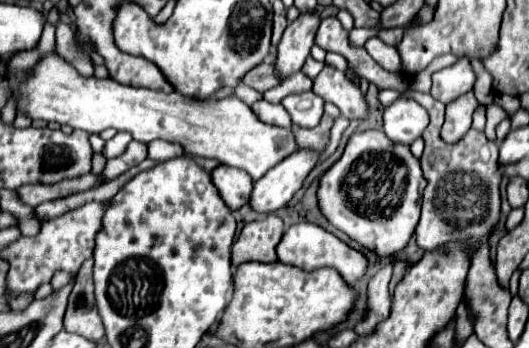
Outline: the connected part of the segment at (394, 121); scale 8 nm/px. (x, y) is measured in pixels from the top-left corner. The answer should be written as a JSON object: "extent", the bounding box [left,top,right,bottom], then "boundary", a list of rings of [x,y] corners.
{"extent":[383,95,429,145],"boundary":[[[401,95],[393,105],[385,109],[383,121],[383,131],[393,143],[411,145],[429,125],[429,115],[419,103]]]}

